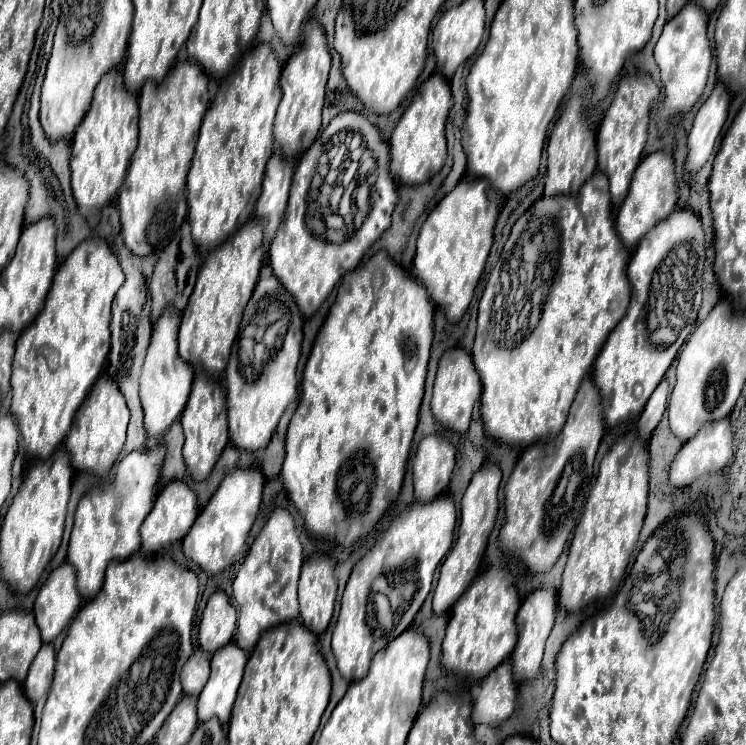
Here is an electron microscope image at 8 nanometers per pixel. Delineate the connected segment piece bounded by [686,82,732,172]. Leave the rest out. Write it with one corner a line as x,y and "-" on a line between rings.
718,82
710,98
700,106
694,126
688,134
688,158
686,158
686,170
698,172
704,162
710,158
716,138
722,132
722,126
728,118
728,106
730,106
730,94
728,88

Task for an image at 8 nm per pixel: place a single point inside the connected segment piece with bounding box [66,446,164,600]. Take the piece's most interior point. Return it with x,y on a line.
98,537

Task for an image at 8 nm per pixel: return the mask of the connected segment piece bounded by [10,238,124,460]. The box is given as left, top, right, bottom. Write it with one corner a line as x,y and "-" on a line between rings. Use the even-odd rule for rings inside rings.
90,238
90,240
84,240
80,246
74,248
74,252
66,258
66,262
58,268
56,272
56,278
52,282
52,290
48,292
48,298
46,298
46,306
44,310
36,316
36,322
32,322
32,326
28,326
28,330
24,330
24,334
18,336
18,342
16,342
16,356
14,356
14,366
12,366
12,406
10,406
10,412
16,416
16,422
18,422
18,430
20,430
20,448
30,454
32,458
38,458
38,460
48,460
54,450
58,448
58,444
66,438
70,426
72,426
72,420
74,420
74,414
76,410
80,408
80,404
84,402
84,398
88,396
90,388
94,386
94,382
98,380
98,376
102,374
104,370
104,364
106,364
106,358
108,358
108,352
110,352
110,306
112,306
112,300
114,300
114,294
118,292
118,288
124,284
124,274
120,270
120,264
118,264
118,258
116,254
112,254
112,248
108,246
106,240
102,238

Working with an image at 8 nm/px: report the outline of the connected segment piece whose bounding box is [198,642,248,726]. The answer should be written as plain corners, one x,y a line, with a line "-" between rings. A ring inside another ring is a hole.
234,642
220,648
212,656
212,662
210,662
212,674
198,698
200,722
218,718
224,726
228,726
246,662
248,662
248,654
240,650

